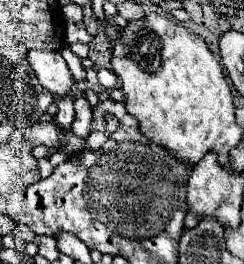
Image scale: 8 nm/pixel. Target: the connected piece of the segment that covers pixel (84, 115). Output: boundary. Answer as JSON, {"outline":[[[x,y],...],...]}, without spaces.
{"outline":[[[78,97],[74,101],[74,109],[76,109],[76,117],[72,123],[72,133],[86,139],[88,133],[92,131],[92,107],[88,105],[86,97]]]}

